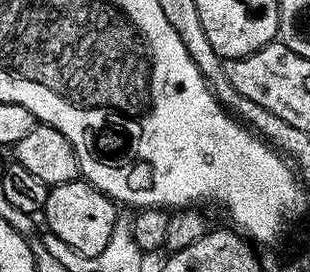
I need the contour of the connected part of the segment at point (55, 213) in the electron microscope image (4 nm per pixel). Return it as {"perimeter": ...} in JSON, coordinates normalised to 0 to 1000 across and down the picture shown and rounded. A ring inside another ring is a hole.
{"perimeter":[[[258,654],[174,680],[152,710],[135,790],[152,794],[152,835],[145,838],[155,857],[181,864],[235,923],[261,938],[300,941],[339,919],[355,868],[368,857],[377,750],[326,699],[313,699],[297,676]]]}

